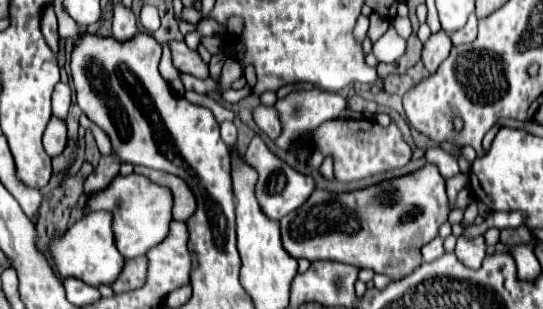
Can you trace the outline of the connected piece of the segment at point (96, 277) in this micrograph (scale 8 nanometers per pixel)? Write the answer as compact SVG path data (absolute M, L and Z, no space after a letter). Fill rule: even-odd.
M96 211L96 213L82 217L62 237L52 239L50 255L62 279L76 277L92 287L98 287L102 283L110 285L124 267L124 257L116 251L116 245L114 245L112 215L108 211Z

